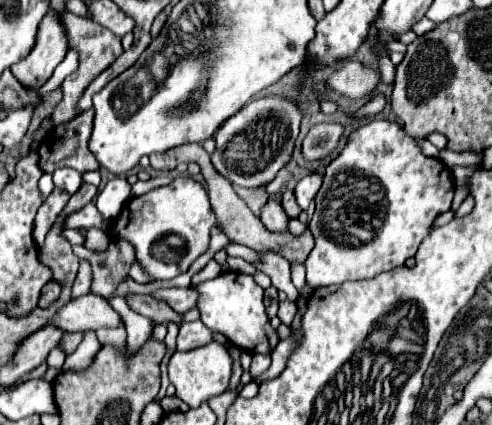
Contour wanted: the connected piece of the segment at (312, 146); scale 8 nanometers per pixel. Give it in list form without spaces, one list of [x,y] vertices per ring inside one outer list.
[[[337,121],[313,125],[309,129],[307,137],[303,139],[303,145],[301,145],[305,161],[313,163],[313,161],[327,159],[335,151],[337,141],[341,139],[343,131],[345,131],[345,125],[341,125]]]

